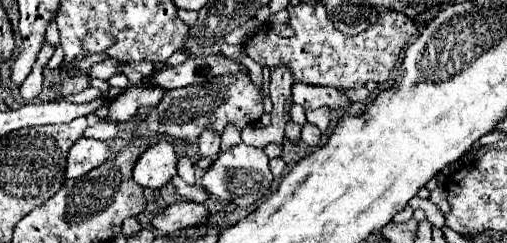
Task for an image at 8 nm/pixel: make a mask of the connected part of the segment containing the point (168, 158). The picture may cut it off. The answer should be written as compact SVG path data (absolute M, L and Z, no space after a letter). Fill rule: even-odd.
M161 141L147 149L133 169L133 177L141 187L161 189L177 175L177 155L173 145Z

